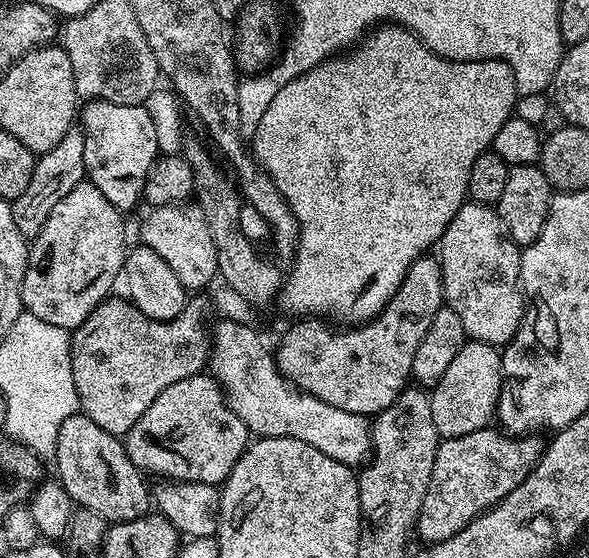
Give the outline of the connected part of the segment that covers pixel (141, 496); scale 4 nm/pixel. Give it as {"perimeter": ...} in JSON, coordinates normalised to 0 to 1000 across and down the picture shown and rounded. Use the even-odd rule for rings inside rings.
{"perimeter":[[[138,737],[117,744],[97,772],[97,794],[90,814],[100,839],[97,860],[117,880],[129,907],[171,923],[183,937],[224,934],[250,925],[260,905],[260,884],[243,864],[244,849],[219,823],[214,796],[192,781],[178,765],[165,765]]]}

